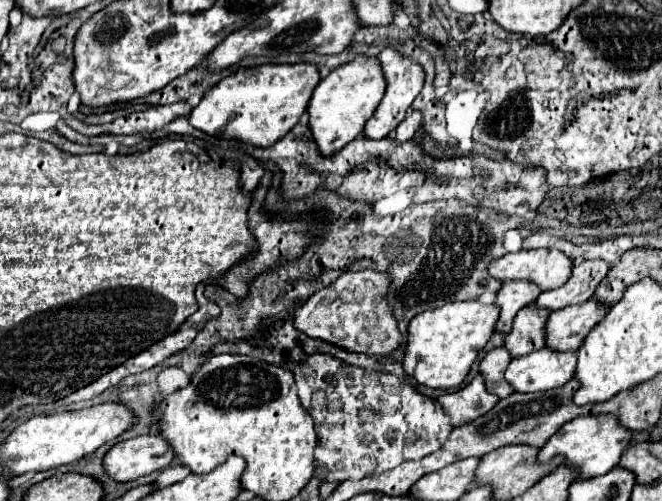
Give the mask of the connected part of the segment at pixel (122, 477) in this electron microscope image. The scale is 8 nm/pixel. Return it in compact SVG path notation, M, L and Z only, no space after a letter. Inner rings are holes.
M147 434L117 442L105 454L105 470L113 480L127 482L159 472L173 460L173 446L165 438L161 434Z

